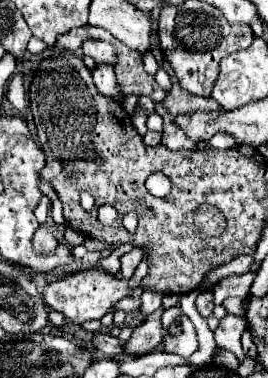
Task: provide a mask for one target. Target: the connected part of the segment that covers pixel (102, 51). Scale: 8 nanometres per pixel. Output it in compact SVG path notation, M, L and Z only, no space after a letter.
M87 39L83 41L81 49L85 55L91 55L99 63L115 63L115 47L111 43L99 39Z

